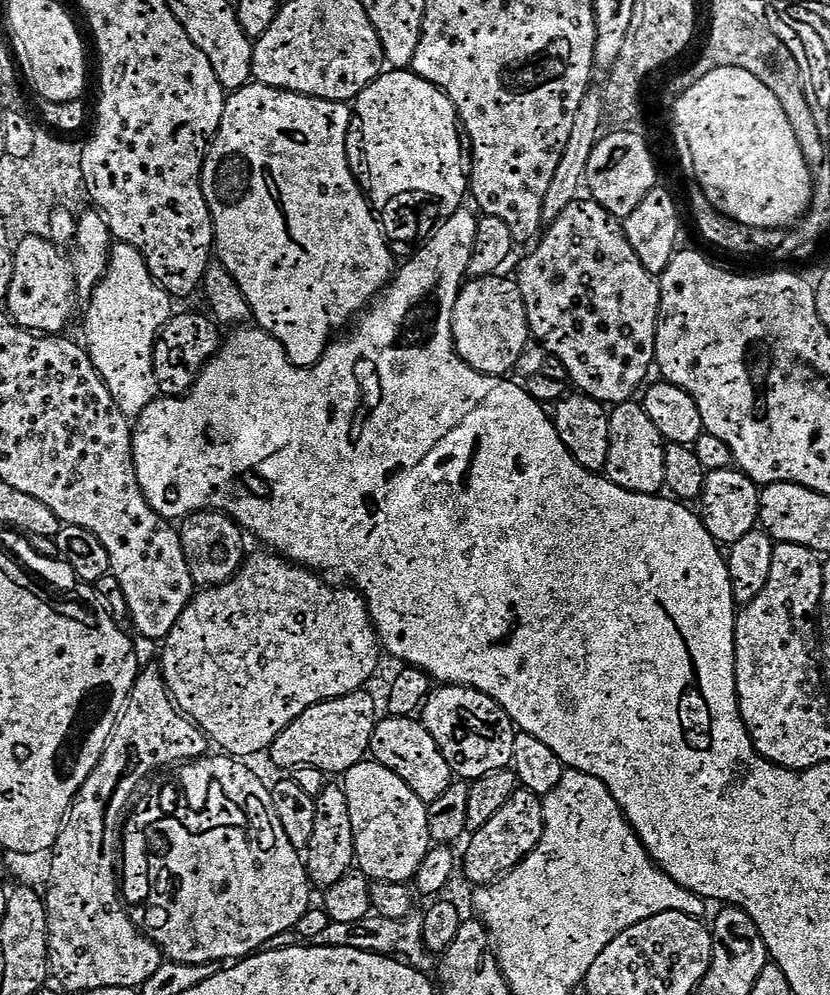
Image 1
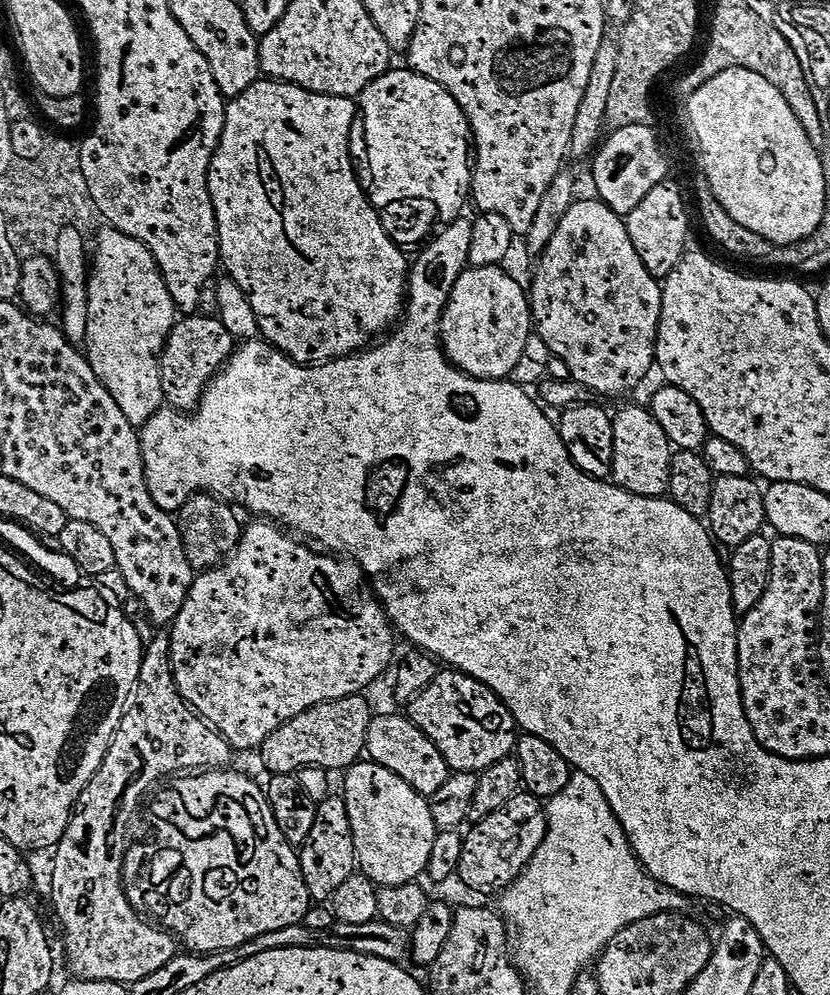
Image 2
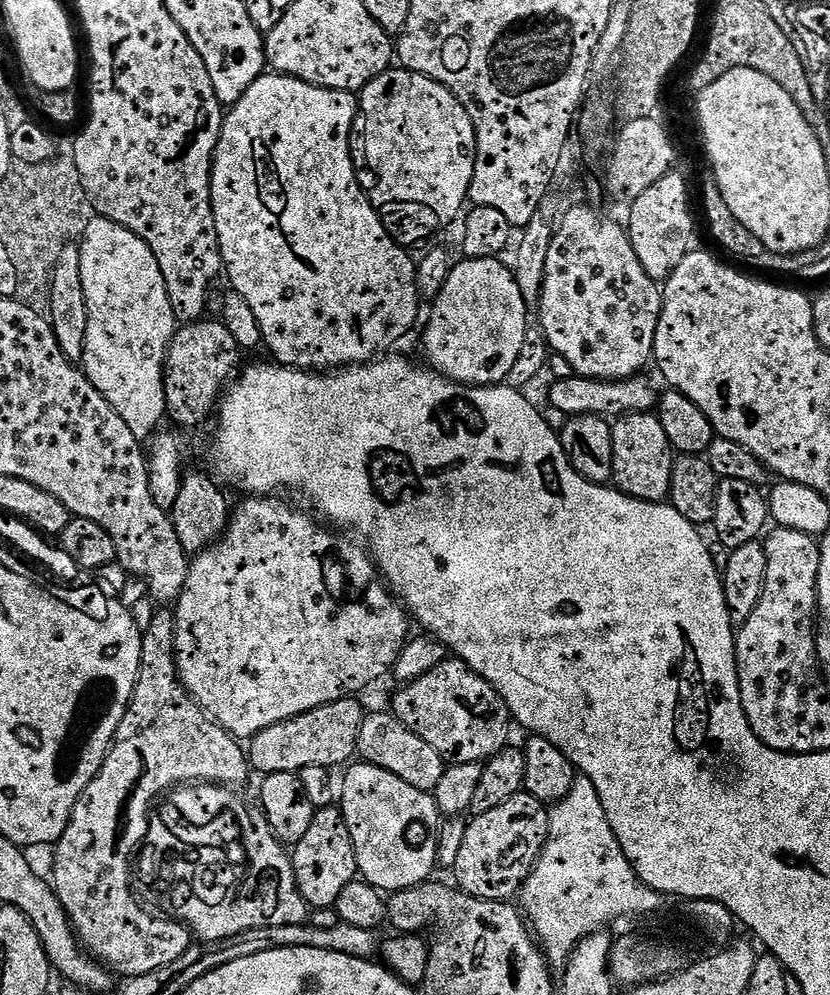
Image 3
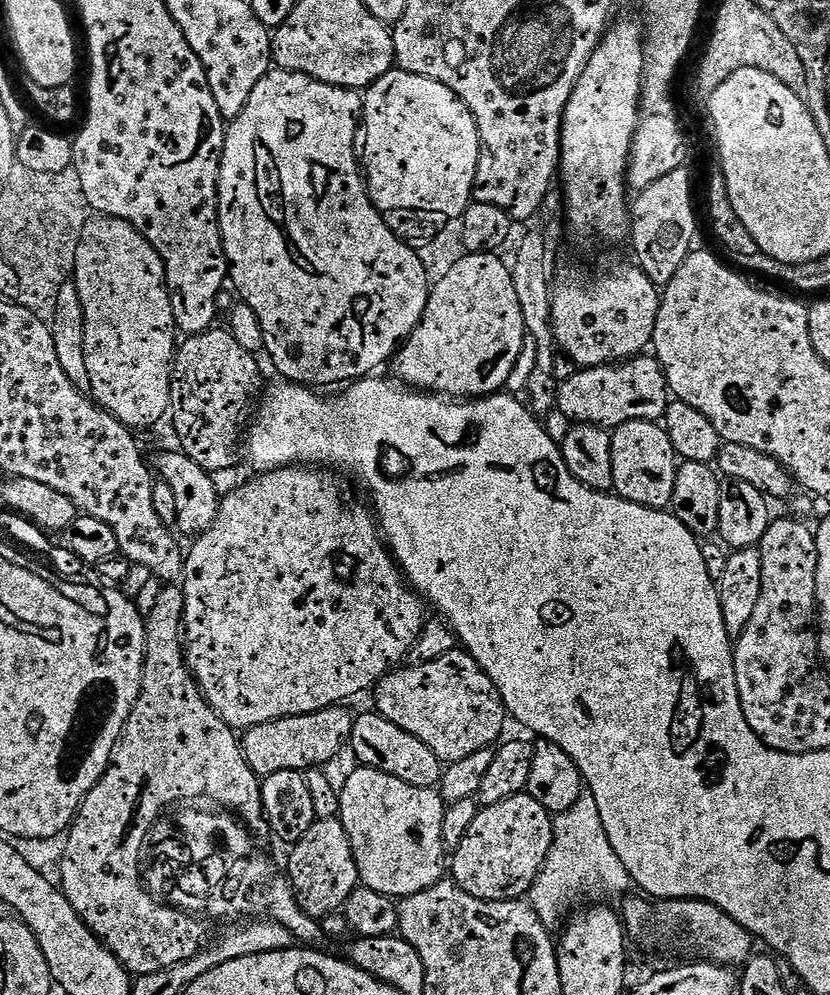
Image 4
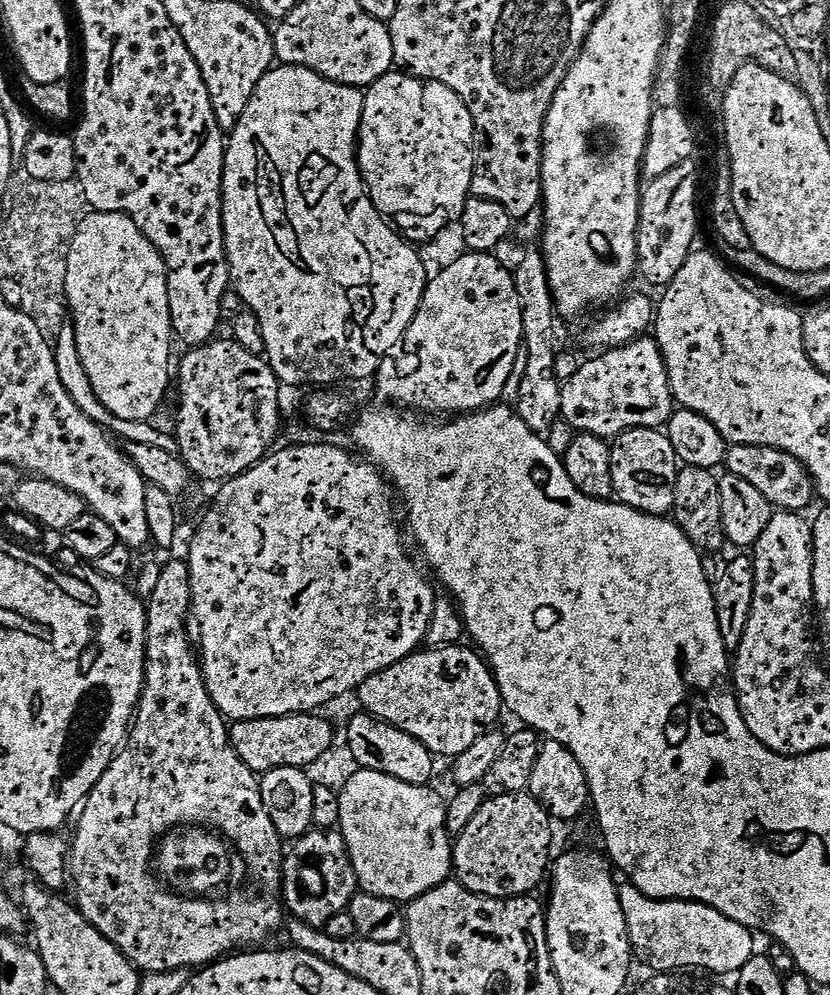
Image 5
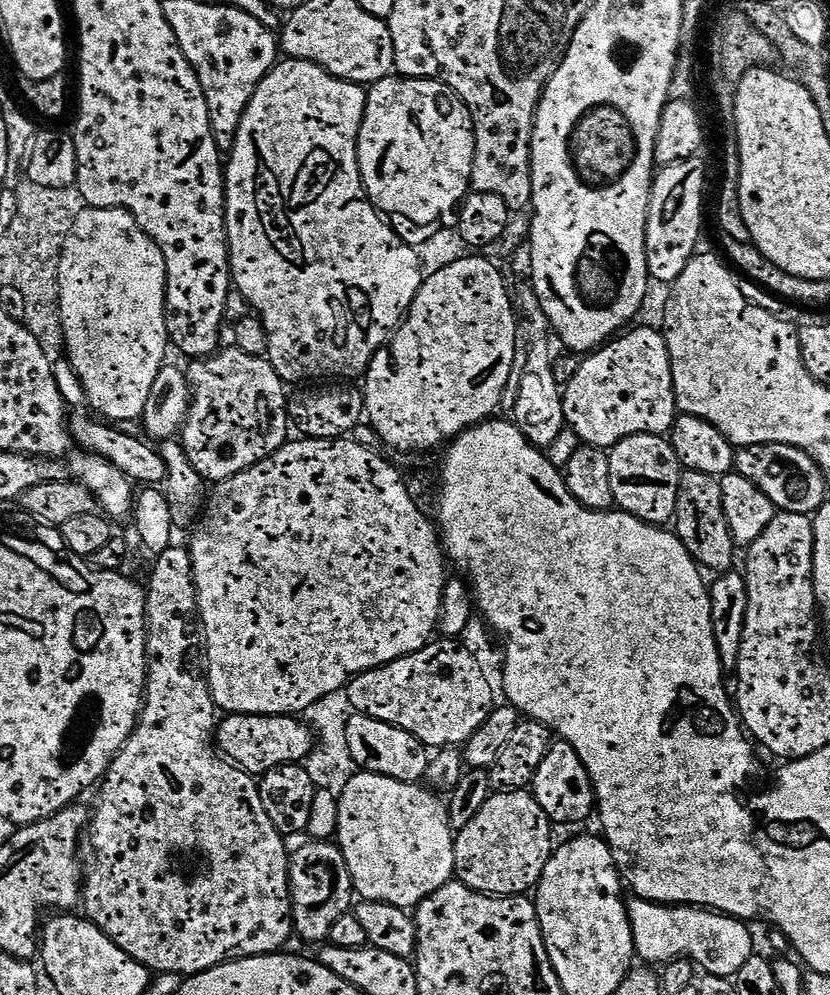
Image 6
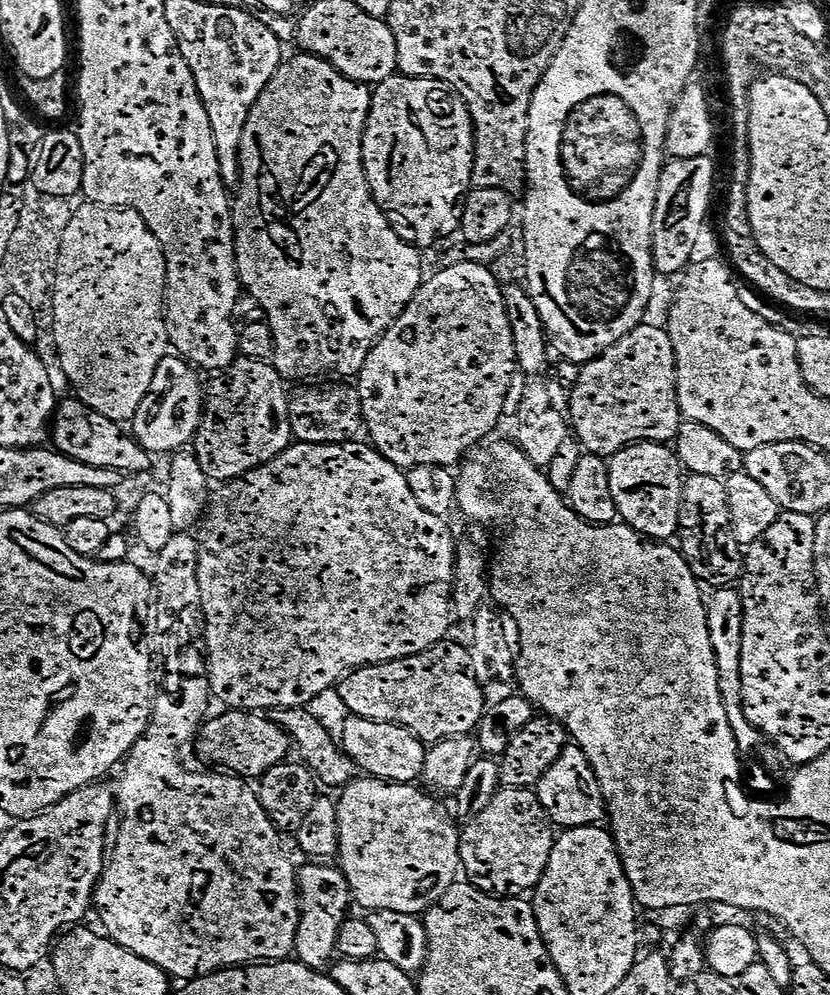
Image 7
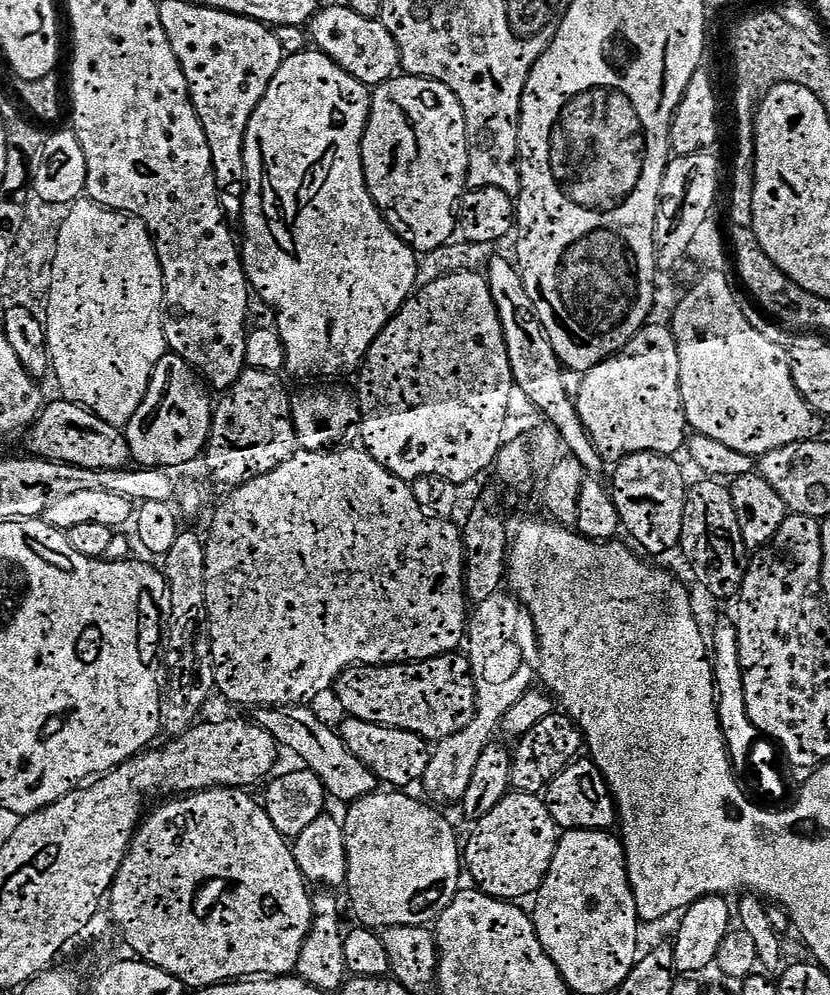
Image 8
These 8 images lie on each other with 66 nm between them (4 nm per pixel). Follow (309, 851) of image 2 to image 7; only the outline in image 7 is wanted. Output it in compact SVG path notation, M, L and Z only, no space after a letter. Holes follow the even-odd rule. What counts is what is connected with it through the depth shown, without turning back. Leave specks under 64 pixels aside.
M308 862L305 868L301 867L298 872L298 887L300 890L300 921L298 922L294 956L308 968L324 970L337 959L339 930L350 916L348 904L353 903L352 891L348 889L346 878L339 867L328 862Z

